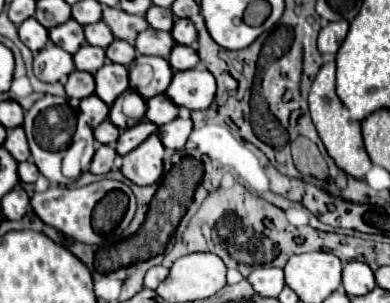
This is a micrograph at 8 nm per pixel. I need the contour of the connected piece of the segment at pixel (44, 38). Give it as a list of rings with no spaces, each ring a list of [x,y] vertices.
[[[27,18],[27,20],[19,26],[19,38],[21,38],[33,52],[39,52],[39,50],[49,42],[49,32],[47,32],[47,28],[43,28],[35,18]]]

